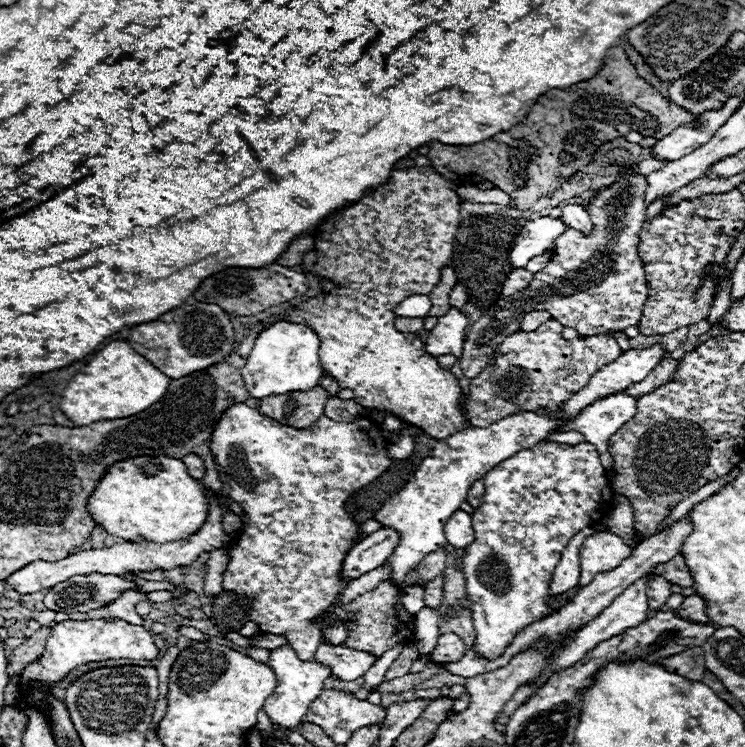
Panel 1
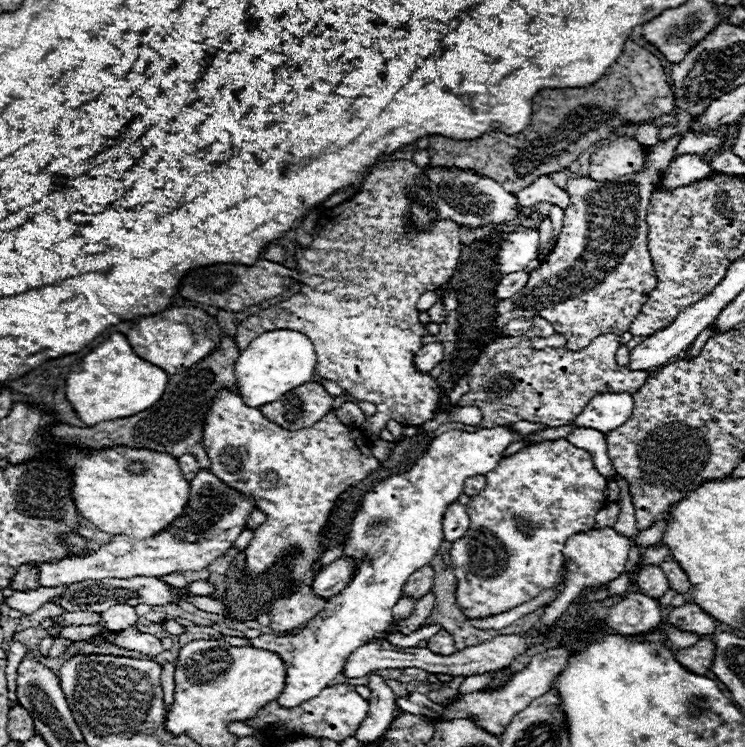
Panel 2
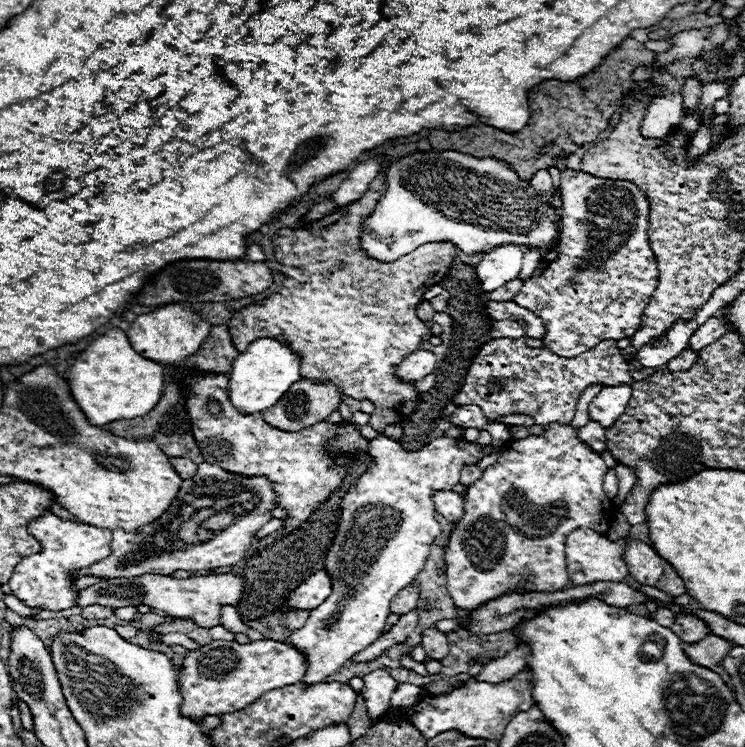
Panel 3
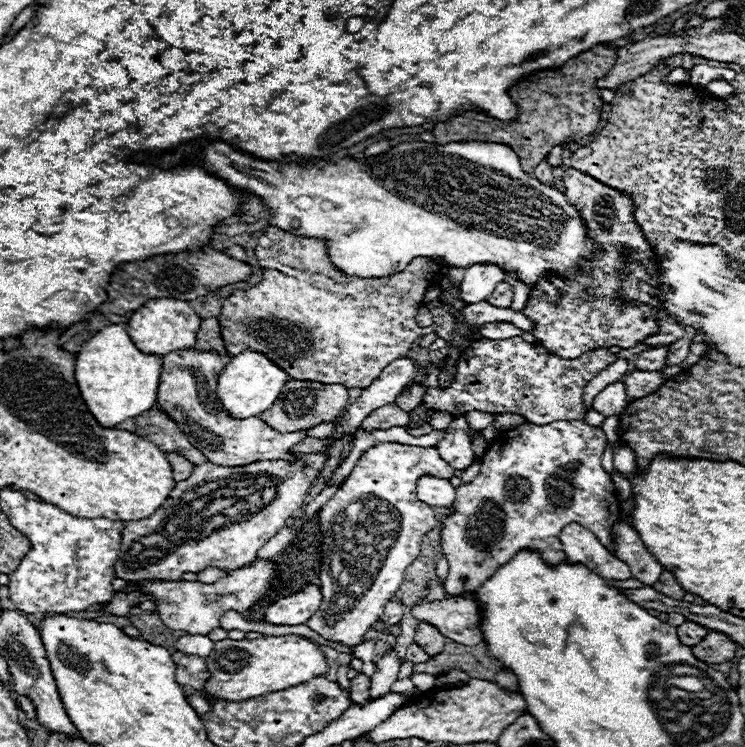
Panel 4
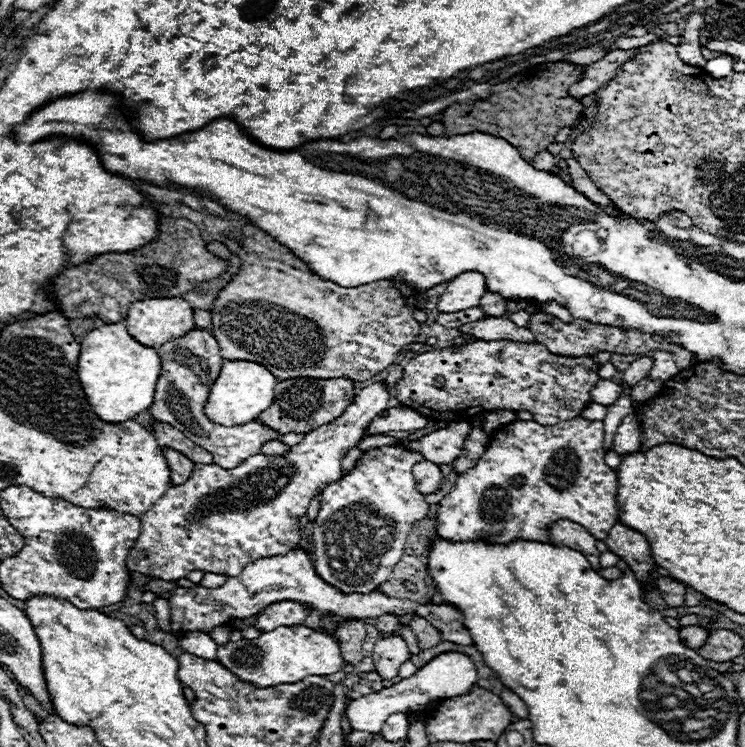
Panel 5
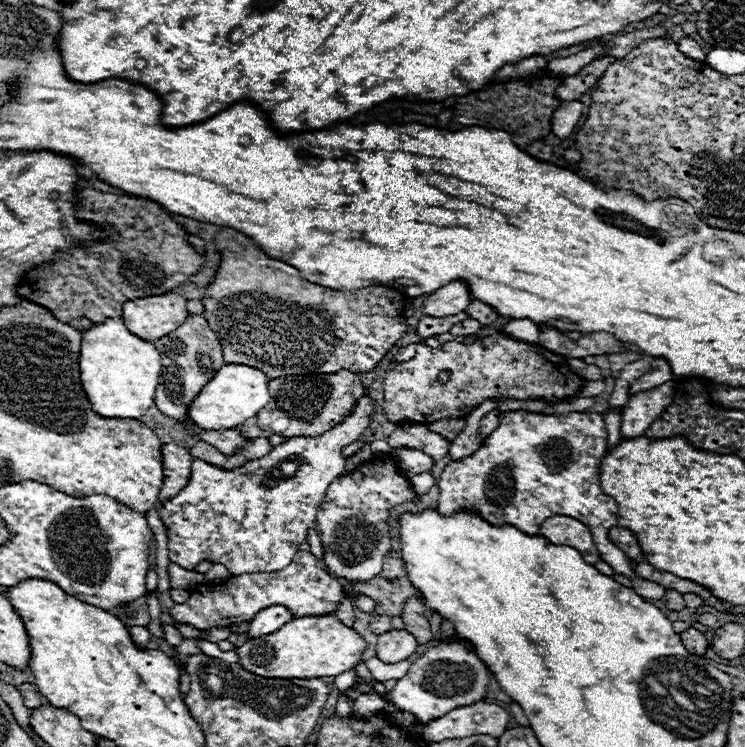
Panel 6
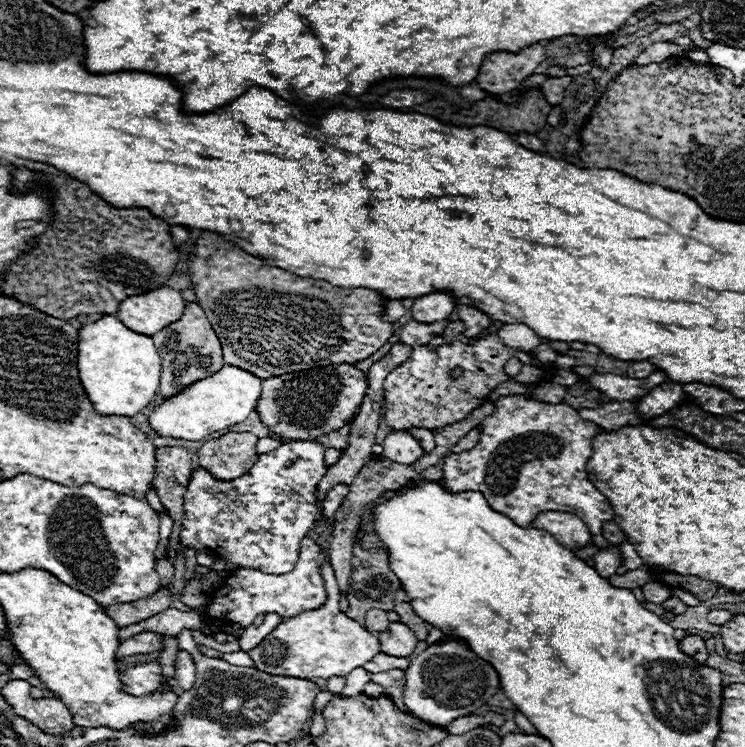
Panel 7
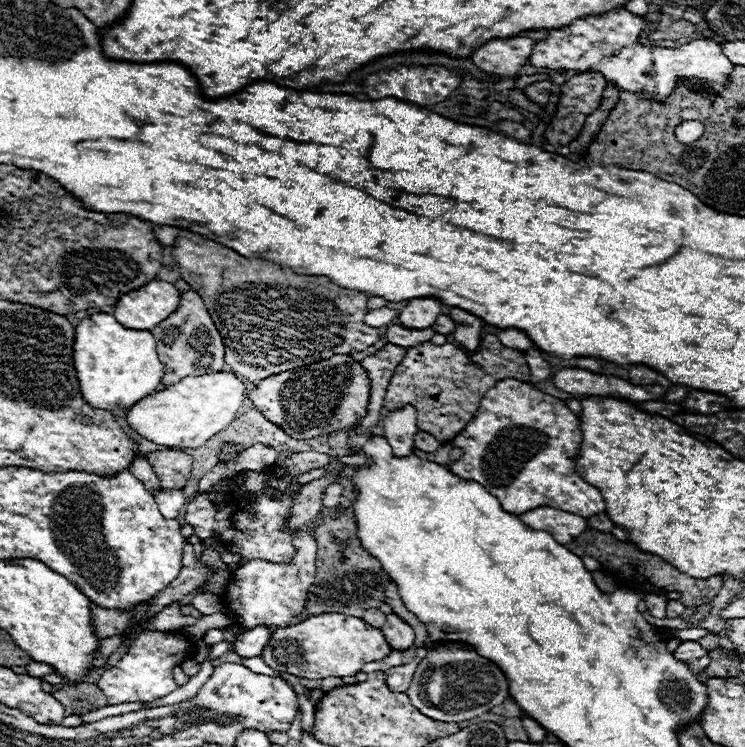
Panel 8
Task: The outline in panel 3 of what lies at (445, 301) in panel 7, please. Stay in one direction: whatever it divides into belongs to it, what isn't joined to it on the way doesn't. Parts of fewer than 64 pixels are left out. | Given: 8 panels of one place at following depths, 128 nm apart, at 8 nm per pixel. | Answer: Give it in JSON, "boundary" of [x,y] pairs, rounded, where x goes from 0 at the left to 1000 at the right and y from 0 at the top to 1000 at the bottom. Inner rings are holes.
{"boundary":[[[677,327],[671,332],[663,332],[639,356],[639,367],[647,378],[647,388],[660,391],[663,386],[690,375],[698,367],[701,348],[703,348],[703,329]]]}

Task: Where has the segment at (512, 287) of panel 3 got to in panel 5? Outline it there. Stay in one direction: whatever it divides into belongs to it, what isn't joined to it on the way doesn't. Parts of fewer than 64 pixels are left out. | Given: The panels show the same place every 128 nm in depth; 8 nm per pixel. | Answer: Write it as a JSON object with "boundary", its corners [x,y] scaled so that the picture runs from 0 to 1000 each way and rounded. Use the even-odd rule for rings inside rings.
{"boundary":[[[652,391],[642,410],[650,412],[650,418],[655,423],[677,423],[679,420],[679,402],[666,391]]]}

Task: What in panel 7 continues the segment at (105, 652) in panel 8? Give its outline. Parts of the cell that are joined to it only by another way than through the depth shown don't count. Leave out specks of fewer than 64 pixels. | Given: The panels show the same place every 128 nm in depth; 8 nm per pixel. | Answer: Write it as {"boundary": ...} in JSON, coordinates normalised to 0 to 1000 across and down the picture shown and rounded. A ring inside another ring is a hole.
{"boundary":[[[226,814],[223,819],[215,819],[193,833],[185,835],[174,835],[161,841],[161,857],[166,859],[169,854],[188,849],[188,846],[209,846],[209,849],[223,849],[223,851],[239,851],[247,841],[260,846],[260,843],[271,843],[274,833],[268,827],[268,822],[263,819],[242,819],[236,814]]]}

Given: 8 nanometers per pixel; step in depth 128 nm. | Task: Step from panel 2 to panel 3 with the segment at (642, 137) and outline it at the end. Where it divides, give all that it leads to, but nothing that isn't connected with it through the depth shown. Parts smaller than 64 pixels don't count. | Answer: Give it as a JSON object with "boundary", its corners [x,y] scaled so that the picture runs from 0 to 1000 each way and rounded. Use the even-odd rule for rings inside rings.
{"boundary":[[[913,126],[881,131],[862,161],[859,179],[864,185],[891,185],[902,171],[907,171],[915,163],[915,158],[918,155]]]}

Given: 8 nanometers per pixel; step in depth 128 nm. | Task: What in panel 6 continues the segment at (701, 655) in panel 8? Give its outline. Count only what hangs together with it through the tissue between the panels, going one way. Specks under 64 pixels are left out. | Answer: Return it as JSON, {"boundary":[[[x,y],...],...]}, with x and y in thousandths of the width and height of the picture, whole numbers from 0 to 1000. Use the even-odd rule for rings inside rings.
{"boundary":[[[932,841],[918,843],[918,846],[913,849],[913,854],[915,854],[915,862],[923,867],[923,873],[929,873],[929,876],[945,876],[948,867],[950,867],[948,854],[942,851],[942,846],[937,846],[937,843],[932,843]]]}

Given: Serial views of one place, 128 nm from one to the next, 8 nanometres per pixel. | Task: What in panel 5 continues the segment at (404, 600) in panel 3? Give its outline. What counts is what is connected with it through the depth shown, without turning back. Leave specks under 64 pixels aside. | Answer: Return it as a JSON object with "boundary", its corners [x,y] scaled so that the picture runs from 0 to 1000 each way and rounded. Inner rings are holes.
{"boundary":[[[513,822],[510,827],[505,827],[505,841],[510,846],[532,846],[537,838],[537,827],[529,822]]]}

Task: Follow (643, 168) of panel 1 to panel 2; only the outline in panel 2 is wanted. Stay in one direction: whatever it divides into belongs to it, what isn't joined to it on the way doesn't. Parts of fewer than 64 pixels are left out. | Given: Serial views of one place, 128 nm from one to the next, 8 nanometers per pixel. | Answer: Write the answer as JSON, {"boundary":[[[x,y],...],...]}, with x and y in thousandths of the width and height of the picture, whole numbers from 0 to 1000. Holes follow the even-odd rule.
{"boundary":[[[964,171],[961,177],[950,179],[948,185],[945,185],[945,182],[942,182],[942,185],[929,182],[926,177],[918,179],[918,185],[915,185],[915,190],[910,193],[910,198],[907,198],[902,214],[913,212],[915,206],[940,206],[940,203],[953,203],[953,206],[956,206],[956,203],[961,201],[961,195],[969,190],[974,174],[977,174],[977,171]]]}

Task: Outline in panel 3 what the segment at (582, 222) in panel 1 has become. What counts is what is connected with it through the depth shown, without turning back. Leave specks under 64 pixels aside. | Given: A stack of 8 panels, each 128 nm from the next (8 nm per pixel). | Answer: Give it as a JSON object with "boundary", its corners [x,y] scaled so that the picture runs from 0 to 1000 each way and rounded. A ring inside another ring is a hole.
{"boundary":[[[722,228],[717,233],[717,238],[711,241],[711,249],[719,254],[719,257],[741,257],[741,238],[736,233],[736,228]]]}

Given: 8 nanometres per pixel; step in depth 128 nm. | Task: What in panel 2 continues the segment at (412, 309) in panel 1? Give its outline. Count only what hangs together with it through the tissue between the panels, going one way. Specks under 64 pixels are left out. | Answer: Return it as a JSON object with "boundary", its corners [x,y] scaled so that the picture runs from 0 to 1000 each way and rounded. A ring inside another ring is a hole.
{"boundary":[[[569,391],[566,396],[564,396],[564,402],[558,404],[561,410],[561,418],[572,418],[572,415],[577,415],[583,407],[585,407],[585,402],[588,402],[588,396],[585,396],[585,391]]]}

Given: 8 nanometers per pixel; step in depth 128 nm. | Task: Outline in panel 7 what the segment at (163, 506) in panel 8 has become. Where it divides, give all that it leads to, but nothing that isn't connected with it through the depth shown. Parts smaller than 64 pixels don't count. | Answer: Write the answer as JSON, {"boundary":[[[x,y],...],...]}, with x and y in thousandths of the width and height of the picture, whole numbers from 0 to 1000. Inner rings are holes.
{"boundary":[[[220,685],[220,691],[215,693],[215,734],[209,736],[209,750],[215,747],[215,744],[220,744],[220,739],[223,739],[223,731],[226,731],[226,718],[228,718],[228,712],[231,712],[231,693]]]}

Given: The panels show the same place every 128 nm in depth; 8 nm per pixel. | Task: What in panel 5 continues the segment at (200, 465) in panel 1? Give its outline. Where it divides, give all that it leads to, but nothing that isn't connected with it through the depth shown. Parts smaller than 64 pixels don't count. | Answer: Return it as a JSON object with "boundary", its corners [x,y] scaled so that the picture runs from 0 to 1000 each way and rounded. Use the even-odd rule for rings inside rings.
{"boundary":[[[220,600],[220,613],[226,618],[226,627],[228,627],[228,643],[231,643],[231,651],[236,648],[247,648],[258,629],[260,629],[260,618],[252,616],[244,605],[236,605],[231,600]]]}

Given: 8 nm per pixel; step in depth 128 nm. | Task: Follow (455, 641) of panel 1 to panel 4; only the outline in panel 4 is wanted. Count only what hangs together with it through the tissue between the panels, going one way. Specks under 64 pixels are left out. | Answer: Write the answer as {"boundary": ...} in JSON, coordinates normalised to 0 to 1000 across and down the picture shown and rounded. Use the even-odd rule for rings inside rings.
{"boundary":[[[564,833],[561,841],[558,841],[558,851],[556,851],[556,859],[577,878],[585,878],[596,870],[596,862],[601,859],[599,851],[593,851],[588,846],[585,838],[580,835],[572,835],[572,833]]]}

